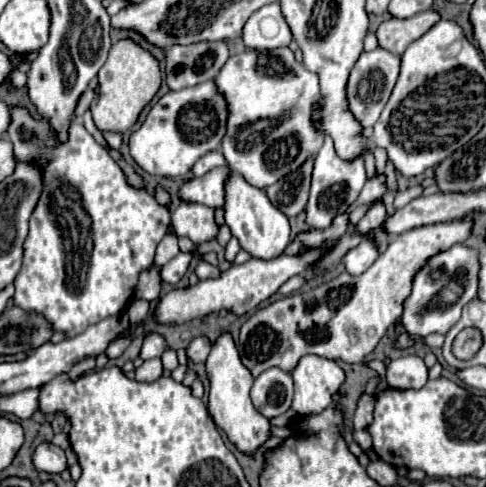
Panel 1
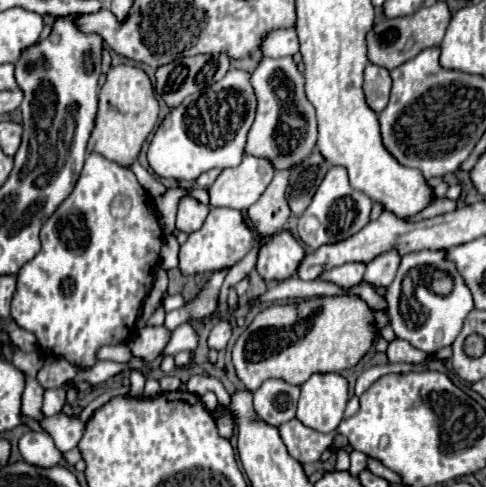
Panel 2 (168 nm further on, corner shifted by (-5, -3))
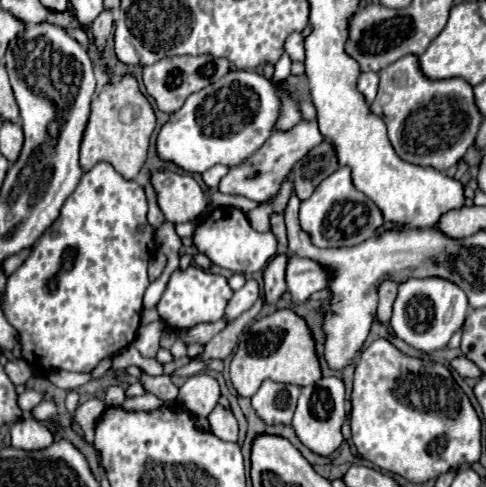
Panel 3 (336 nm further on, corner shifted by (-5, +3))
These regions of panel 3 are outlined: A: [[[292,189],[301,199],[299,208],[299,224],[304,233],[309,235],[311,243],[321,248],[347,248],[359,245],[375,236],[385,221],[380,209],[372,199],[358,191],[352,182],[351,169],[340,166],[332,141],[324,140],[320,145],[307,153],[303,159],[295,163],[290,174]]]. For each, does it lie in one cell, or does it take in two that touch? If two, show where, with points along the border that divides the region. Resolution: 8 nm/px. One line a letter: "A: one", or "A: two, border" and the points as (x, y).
A: two, border (341, 166), (332, 172), (307, 198), (301, 201)

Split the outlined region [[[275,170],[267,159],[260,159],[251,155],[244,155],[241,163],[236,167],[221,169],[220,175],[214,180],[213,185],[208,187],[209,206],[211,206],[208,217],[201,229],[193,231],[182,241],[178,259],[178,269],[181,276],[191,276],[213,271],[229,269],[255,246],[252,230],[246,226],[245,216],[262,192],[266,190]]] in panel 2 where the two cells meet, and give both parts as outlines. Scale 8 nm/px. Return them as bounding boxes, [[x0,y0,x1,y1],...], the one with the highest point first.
[[208,155,275,212],[178,208,255,276]]

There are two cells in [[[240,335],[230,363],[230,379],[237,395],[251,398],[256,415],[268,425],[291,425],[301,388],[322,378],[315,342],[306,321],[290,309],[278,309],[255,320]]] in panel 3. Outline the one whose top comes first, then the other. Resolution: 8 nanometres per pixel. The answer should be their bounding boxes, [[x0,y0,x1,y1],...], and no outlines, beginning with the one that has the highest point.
[[230,308,322,397],[251,380,300,425]]

